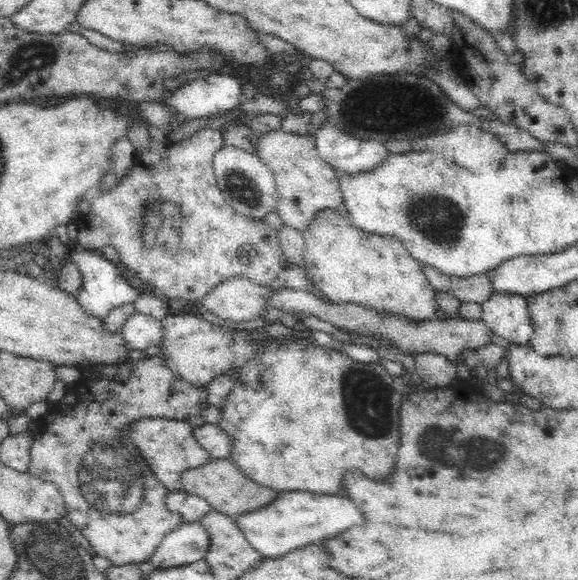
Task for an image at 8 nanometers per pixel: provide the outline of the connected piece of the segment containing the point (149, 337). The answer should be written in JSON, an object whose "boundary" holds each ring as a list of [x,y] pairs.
{"boundary":[[[135,311],[119,330],[123,335],[127,349],[132,351],[144,351],[152,345],[157,345],[163,338],[162,319],[156,319],[152,315],[144,315]]]}

